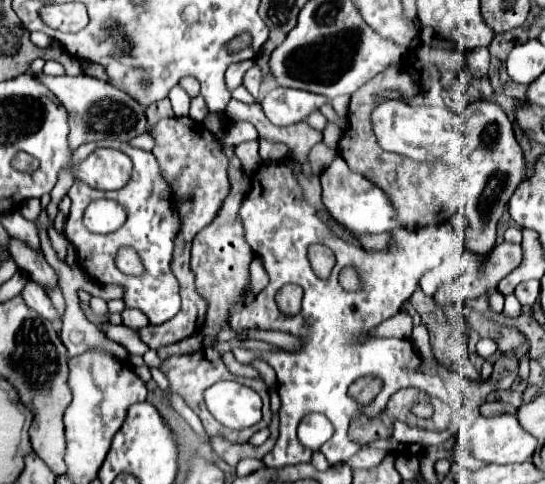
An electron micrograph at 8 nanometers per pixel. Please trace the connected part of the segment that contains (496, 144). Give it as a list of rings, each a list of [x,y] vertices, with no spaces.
[[[494,99],[470,101],[466,109],[468,109],[468,115],[462,117],[462,115],[450,111],[448,107],[428,107],[428,105],[412,107],[402,101],[384,101],[380,107],[374,109],[372,123],[374,123],[374,133],[376,133],[382,149],[406,155],[416,161],[436,159],[436,161],[456,167],[464,175],[466,197],[468,197],[468,203],[464,209],[464,217],[468,221],[468,229],[464,235],[466,249],[476,253],[480,259],[486,259],[496,245],[496,225],[498,225],[502,213],[506,211],[510,197],[514,195],[516,187],[522,181],[526,181],[526,161],[524,161],[522,149],[514,137],[510,119],[506,117],[504,109]]]

